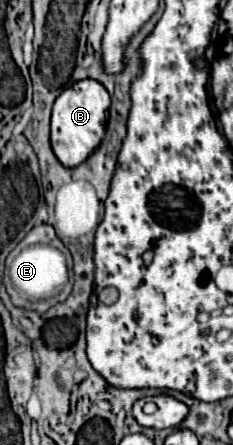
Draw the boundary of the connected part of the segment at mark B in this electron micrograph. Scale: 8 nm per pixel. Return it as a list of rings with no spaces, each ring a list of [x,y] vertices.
[[[84,79],[70,85],[54,101],[50,121],[50,143],[52,151],[64,167],[78,167],[98,147],[104,137],[104,117],[110,107],[108,91],[94,79]]]

